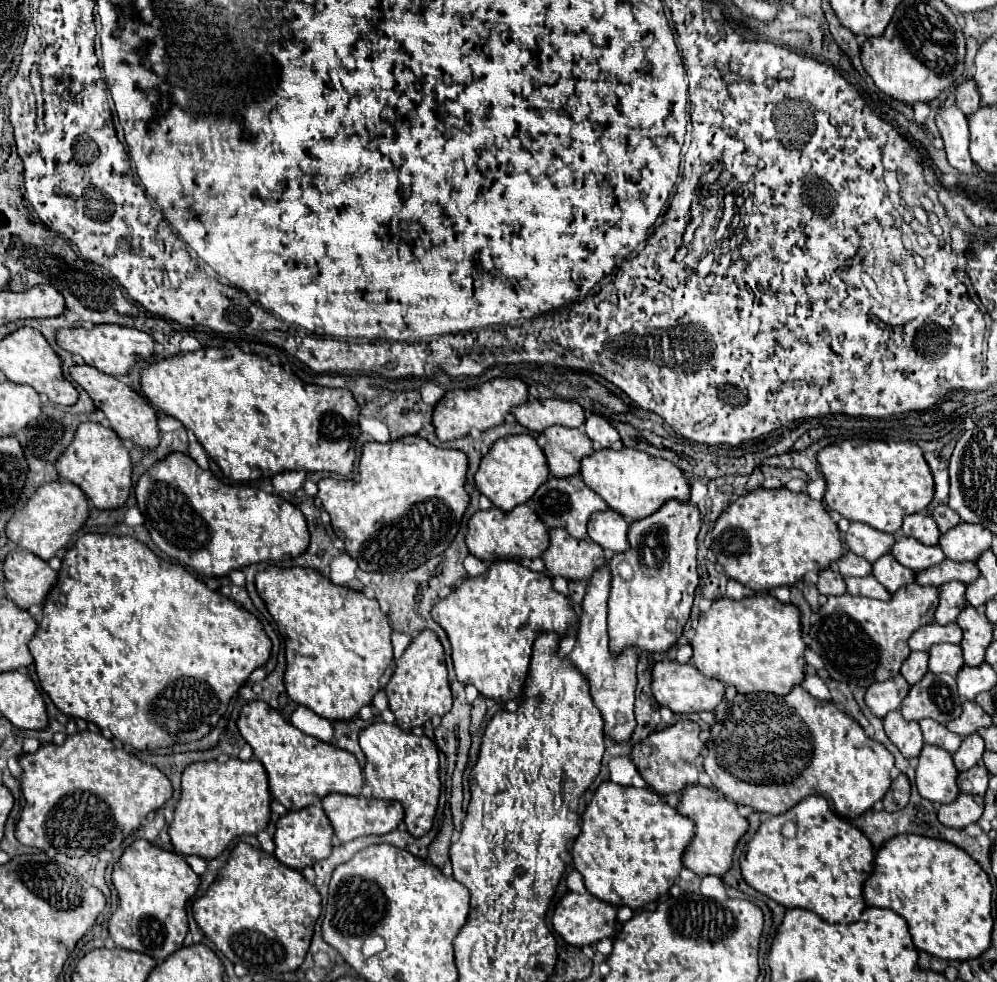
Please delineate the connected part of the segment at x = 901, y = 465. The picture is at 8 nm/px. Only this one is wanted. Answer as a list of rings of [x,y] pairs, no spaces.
[[[847,438],[834,443],[818,453],[818,463],[822,467],[824,479],[828,483],[824,501],[832,511],[838,511],[848,521],[866,523],[878,531],[896,533],[902,527],[902,519],[912,513],[922,513],[934,499],[934,477],[932,469],[924,459],[924,453],[918,445],[910,441],[872,441]]]

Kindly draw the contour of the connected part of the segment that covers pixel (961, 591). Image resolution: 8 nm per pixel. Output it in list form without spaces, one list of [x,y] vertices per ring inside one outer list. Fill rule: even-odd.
[[[950,581],[950,585],[940,587],[940,605],[936,609],[936,623],[948,625],[954,623],[960,611],[968,605],[966,601],[966,585],[960,581]]]

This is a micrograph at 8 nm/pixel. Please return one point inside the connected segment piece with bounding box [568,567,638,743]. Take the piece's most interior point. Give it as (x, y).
(612, 680)

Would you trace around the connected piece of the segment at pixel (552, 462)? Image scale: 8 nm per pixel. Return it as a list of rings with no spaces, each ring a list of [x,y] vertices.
[[[552,427],[544,431],[548,443],[544,455],[548,459],[548,469],[556,477],[568,477],[580,473],[580,461],[594,453],[590,437],[580,429]]]

